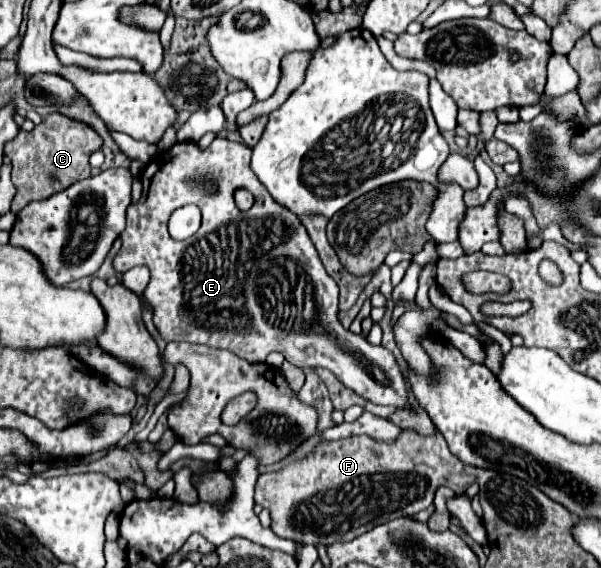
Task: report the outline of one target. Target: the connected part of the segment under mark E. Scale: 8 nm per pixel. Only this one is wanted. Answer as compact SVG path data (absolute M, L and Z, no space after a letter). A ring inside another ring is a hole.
M214 138L204 152L192 146L192 142L182 142L158 154L140 174L140 200L132 202L126 210L126 228L120 234L122 248L112 260L114 270L118 274L134 266L146 266L150 270L144 296L154 306L154 326L166 342L186 340L224 348L248 362L264 362L270 352L278 350L294 366L330 370L344 386L374 404L402 406L406 402L406 388L394 354L384 346L368 344L366 338L342 326L338 318L338 284L322 266L300 218L286 206L274 202L272 194L250 170L250 156L250 146L226 138ZM204 178L214 180L218 192L208 194L200 188L200 180ZM236 188L246 188L254 194L254 206L248 212L236 208ZM186 204L198 204L202 226L188 240L174 240L168 234L168 218L172 210Z

